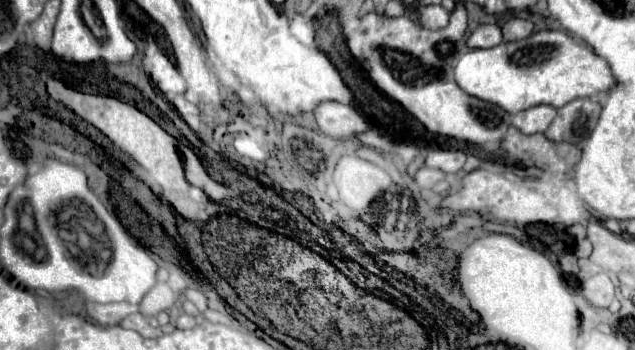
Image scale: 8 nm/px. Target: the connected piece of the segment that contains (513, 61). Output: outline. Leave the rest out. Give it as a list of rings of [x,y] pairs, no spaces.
[[[537,31],[525,41],[501,43],[491,49],[471,49],[461,55],[461,59],[455,67],[455,79],[465,93],[469,93],[481,101],[495,103],[511,115],[515,115],[523,109],[535,107],[535,105],[543,105],[543,103],[559,109],[579,97],[593,97],[599,93],[609,93],[615,85],[615,77],[609,69],[609,63],[563,31]]]

